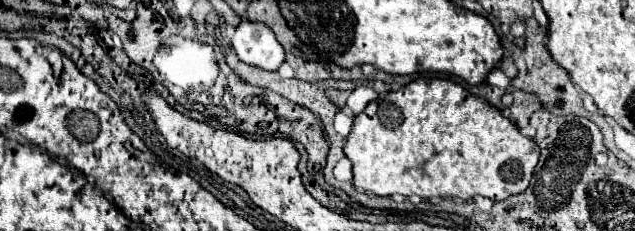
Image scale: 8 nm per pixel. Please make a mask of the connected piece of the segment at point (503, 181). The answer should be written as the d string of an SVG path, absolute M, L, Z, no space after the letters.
M419 78L419 80L403 86L397 92L387 92L385 96L379 96L377 100L367 104L367 108L361 114L355 116L353 130L345 140L345 156L353 162L353 184L355 184L355 188L359 192L375 192L379 196L391 196L391 194L413 196L415 194L415 196L421 196L421 198L457 196L457 198L463 198L463 200L469 200L469 198L481 194L481 196L487 196L491 200L505 200L509 196L525 192L525 188L529 186L531 174L533 174L533 170L537 166L537 160L539 160L539 146L537 146L535 140L523 136L519 132L519 128L509 118L505 118L495 106L491 106L489 102L485 102L479 96L469 94L463 86L459 86L459 84L451 82L451 80L445 80L445 78Z

